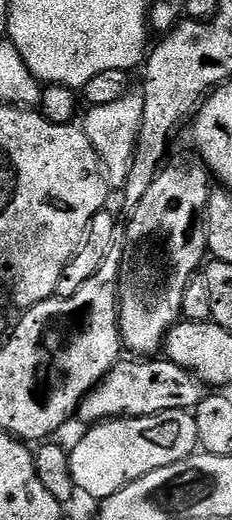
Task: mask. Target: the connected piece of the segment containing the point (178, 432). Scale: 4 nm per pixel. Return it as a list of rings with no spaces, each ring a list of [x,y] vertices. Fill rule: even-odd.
[[[173,410],[160,412],[143,418],[112,418],[109,422],[100,422],[89,427],[90,430],[78,443],[74,450],[69,451],[70,471],[74,485],[90,498],[101,500],[120,492],[128,484],[140,480],[140,476],[148,476],[156,468],[168,468],[168,464],[176,464],[180,460],[189,458],[199,449],[196,436],[196,420],[188,410]]]

